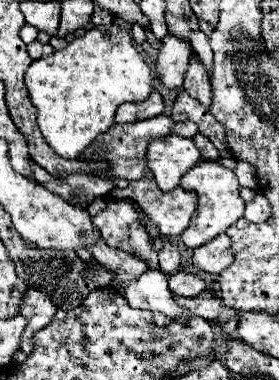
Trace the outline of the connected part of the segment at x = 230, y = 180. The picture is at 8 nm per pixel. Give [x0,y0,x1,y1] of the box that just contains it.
[181,160,245,248]

